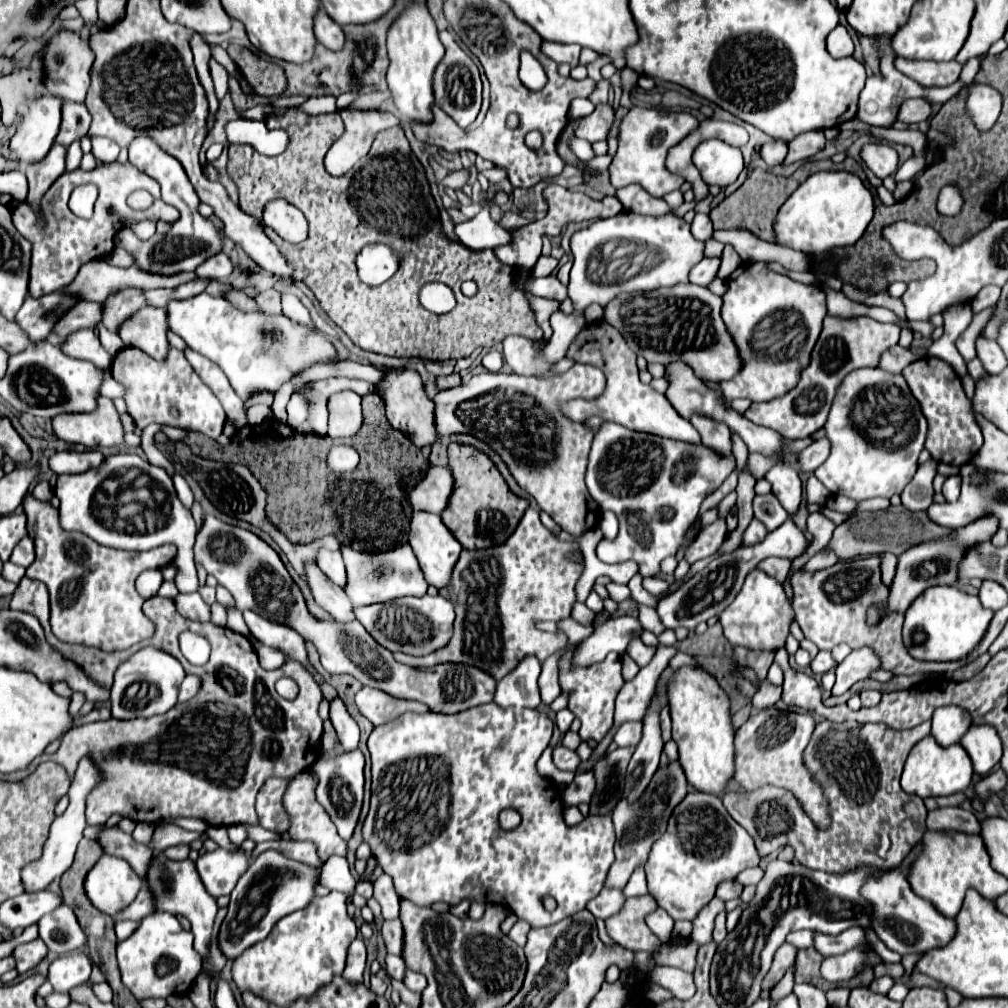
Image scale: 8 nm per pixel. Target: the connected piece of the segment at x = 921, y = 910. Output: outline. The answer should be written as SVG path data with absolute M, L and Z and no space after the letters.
M919 842L904 859L902 865L890 871L882 871L880 875L870 875L866 877L866 885L862 885L862 897L866 897L866 901L870 901L872 905L870 929L890 951L896 951L900 955L924 953L924 951L942 947L956 933L954 919L942 917L942 913L938 913L934 905L930 905L930 901L924 901L922 897L918 897L912 891L910 883L904 879L902 869L906 869L914 858L918 857L920 851L922 851L922 844Z

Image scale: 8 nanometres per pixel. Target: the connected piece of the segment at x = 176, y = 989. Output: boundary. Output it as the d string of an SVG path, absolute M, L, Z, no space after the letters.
M152 913L144 917L132 937L118 943L116 953L122 983L138 1001L150 997L166 999L168 995L186 995L202 967L202 957L194 951L192 939L192 933L184 931L178 919L170 913Z

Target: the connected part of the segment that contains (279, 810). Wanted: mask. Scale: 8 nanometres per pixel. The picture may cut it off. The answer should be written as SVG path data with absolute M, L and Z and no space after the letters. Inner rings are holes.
M268 779L256 797L258 825L276 833L288 831L288 815L282 807L282 795L286 791L288 779Z

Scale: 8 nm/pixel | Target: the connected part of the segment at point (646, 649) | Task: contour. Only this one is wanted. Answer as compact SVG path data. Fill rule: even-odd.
M632 641L630 643L630 649L626 651L636 663L638 663L638 667L644 667L650 659L652 659L652 655L654 655L654 647L650 647L650 645L644 645L642 641Z

